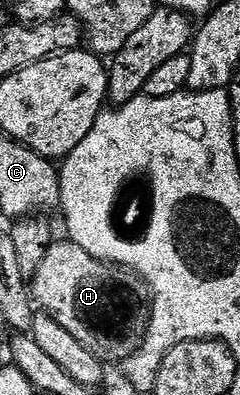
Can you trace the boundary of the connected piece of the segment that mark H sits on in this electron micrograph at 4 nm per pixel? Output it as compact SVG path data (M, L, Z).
M55 241L49 246L43 265L39 265L31 280L32 298L36 306L59 321L87 353L95 353L106 365L124 364L145 340L151 310L148 286L136 271L96 259L75 242L64 242Z

